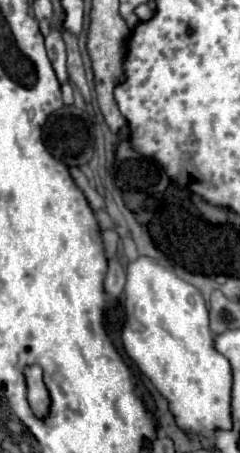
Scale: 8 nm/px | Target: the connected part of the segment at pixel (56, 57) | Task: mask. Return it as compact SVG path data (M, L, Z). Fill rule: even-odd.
M52 29L46 37L46 49L48 49L48 57L50 57L50 63L56 71L56 77L60 81L60 85L66 83L68 79L68 73L66 73L66 51L64 51L64 41L62 41L62 35L58 29Z

